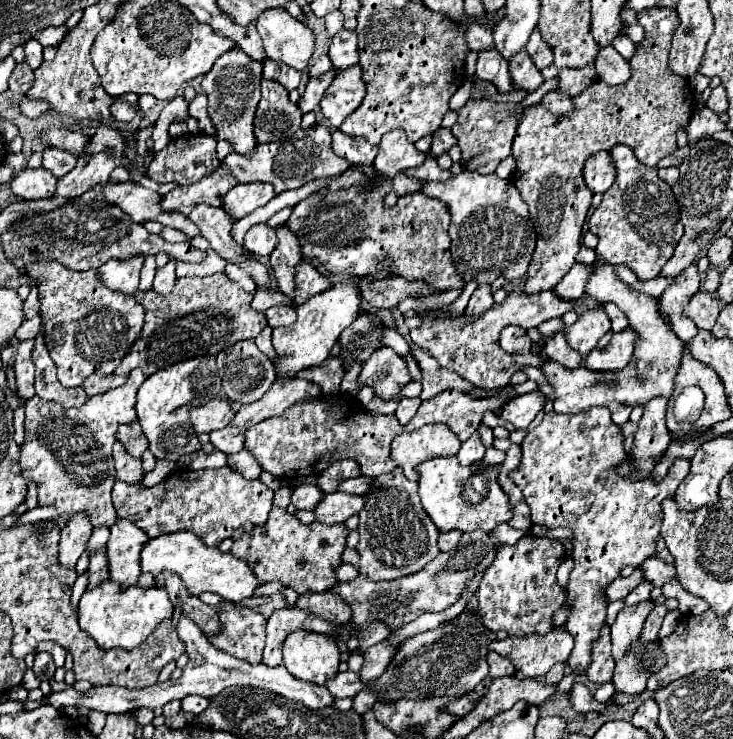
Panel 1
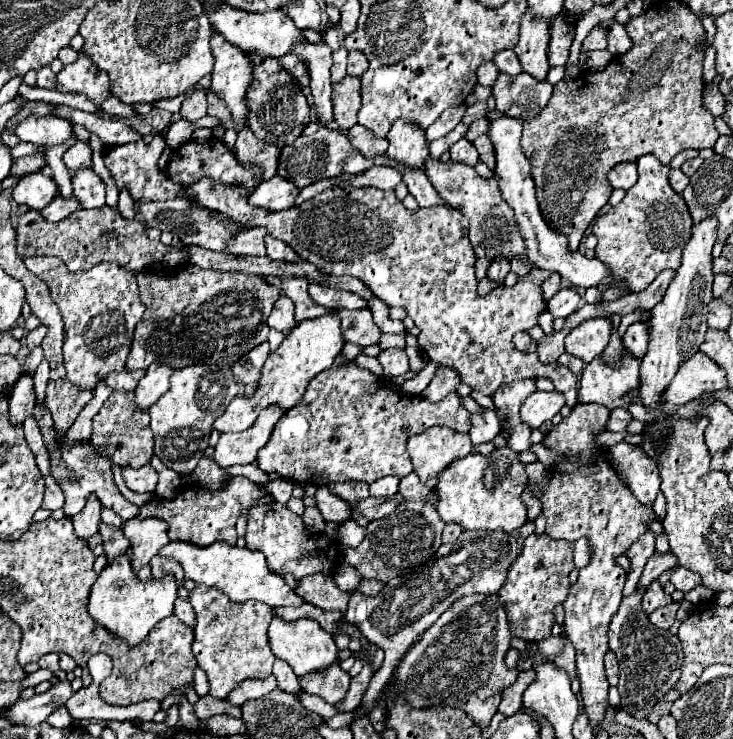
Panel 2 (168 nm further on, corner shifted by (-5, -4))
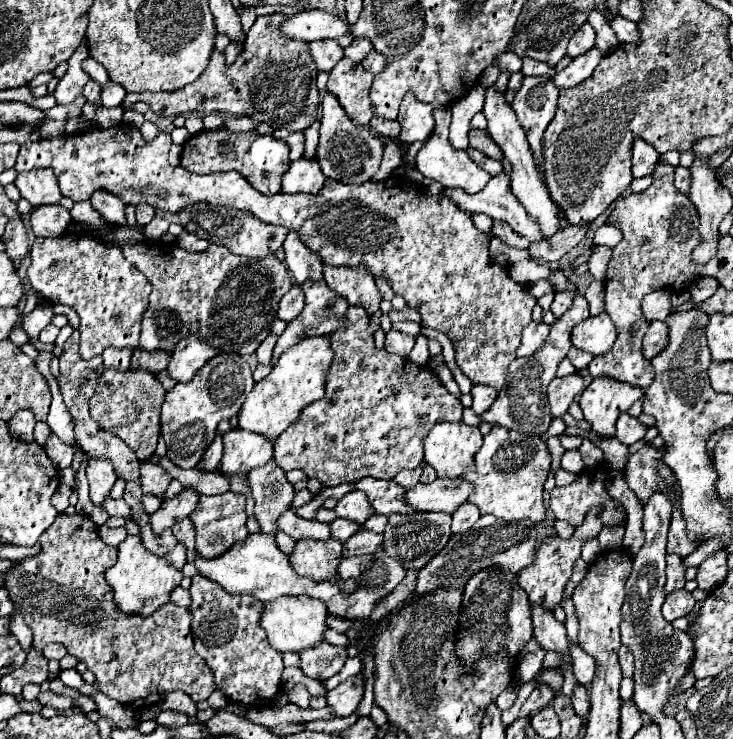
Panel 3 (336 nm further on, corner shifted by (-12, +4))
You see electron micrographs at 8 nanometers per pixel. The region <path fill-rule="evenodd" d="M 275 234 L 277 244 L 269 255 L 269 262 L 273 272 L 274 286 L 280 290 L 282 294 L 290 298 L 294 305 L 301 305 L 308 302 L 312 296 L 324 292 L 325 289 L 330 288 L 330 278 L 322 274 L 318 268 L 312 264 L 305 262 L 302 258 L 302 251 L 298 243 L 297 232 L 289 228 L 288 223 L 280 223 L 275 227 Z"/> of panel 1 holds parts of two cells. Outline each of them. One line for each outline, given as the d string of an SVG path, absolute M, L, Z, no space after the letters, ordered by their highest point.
M286 222L275 227L275 234L277 244L269 255L274 286L292 300L295 289L295 267L303 260L298 235Z
M302 260L295 267L295 289L293 289L292 301L296 306L305 304L312 296L330 288L330 285L328 276L322 274L312 264Z

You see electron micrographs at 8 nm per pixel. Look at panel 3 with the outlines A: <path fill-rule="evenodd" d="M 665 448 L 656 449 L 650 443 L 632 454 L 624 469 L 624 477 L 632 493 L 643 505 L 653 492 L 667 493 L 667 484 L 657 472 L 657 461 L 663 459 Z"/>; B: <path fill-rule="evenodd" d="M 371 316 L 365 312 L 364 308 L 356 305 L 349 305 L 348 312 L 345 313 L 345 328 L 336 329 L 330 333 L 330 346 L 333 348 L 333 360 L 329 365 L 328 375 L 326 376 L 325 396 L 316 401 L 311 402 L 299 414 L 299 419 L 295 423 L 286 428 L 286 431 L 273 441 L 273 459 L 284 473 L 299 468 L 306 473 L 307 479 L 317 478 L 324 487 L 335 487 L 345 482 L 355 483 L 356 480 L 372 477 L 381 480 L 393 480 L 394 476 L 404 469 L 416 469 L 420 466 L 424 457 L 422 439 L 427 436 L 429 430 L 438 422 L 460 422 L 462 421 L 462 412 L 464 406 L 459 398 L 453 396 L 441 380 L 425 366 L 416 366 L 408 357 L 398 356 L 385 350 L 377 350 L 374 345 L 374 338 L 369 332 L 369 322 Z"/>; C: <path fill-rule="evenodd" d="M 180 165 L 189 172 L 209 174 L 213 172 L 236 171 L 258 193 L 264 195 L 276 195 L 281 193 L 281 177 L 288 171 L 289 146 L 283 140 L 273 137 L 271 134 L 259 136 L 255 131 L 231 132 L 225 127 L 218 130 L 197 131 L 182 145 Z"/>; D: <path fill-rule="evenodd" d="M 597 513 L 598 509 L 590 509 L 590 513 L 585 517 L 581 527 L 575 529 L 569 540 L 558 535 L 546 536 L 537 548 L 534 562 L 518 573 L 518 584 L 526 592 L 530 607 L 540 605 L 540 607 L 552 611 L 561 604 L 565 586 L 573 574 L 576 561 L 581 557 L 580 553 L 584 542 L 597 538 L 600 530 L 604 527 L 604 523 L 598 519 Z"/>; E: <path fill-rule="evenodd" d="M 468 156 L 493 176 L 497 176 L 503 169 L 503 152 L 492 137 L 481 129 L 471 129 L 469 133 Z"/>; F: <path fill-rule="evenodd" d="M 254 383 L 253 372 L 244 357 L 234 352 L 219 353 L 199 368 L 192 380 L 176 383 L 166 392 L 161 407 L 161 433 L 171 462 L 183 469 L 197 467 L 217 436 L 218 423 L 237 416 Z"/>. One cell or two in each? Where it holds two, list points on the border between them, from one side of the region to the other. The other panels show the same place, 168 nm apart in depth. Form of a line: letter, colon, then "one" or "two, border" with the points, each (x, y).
A: one
B: one
C: one
D: one
E: two, border (469, 147), (475, 147), (486, 155), (501, 161)
F: one

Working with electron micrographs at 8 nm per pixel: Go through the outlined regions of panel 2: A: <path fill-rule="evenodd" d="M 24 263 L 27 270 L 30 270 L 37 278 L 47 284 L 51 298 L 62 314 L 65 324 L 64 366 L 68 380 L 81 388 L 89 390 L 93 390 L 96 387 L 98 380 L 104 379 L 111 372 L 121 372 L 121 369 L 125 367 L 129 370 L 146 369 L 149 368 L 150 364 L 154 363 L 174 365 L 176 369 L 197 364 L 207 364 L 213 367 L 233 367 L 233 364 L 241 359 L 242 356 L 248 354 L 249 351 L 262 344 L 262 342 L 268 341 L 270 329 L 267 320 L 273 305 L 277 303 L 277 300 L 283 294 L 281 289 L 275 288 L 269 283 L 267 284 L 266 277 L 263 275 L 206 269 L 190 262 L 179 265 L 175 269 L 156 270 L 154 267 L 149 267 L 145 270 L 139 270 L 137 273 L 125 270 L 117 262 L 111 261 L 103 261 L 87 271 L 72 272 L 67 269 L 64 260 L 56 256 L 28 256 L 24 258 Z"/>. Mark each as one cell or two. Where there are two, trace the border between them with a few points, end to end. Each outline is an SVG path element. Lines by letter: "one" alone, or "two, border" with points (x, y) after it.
A: two, border (135, 273), (139, 296), (145, 308), (132, 333), (126, 366)

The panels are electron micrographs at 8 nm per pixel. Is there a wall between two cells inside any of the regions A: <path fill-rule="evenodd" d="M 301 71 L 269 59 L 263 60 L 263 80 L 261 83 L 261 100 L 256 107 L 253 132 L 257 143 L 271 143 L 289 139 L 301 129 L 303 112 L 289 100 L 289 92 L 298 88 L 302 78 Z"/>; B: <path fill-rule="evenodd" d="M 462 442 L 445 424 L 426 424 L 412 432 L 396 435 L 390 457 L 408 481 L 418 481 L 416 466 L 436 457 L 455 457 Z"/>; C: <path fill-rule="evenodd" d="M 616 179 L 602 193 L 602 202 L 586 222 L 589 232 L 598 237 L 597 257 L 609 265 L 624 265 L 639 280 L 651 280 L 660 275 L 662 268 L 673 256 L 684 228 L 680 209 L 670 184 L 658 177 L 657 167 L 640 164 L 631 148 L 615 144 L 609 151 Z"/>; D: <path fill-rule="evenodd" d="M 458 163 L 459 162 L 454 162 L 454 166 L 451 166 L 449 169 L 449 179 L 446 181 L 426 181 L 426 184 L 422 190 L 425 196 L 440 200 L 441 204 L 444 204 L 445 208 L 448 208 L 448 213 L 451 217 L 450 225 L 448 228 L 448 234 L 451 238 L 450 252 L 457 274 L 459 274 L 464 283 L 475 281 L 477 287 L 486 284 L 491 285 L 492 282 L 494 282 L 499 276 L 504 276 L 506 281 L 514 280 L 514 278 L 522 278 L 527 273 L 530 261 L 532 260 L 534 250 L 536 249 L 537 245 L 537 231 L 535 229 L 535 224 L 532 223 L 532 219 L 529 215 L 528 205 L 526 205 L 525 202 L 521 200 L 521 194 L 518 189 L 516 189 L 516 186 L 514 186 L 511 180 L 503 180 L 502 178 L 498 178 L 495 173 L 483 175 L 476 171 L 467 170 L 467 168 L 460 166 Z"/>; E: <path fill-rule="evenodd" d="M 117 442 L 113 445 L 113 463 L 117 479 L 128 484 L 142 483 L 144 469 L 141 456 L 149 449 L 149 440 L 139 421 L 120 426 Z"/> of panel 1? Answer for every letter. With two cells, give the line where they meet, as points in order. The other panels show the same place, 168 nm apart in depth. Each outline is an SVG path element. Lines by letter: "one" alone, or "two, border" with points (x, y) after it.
A: two, border (263, 79), (276, 81), (288, 92)
B: one
C: one
D: one
E: two, border (117, 441), (129, 453), (140, 458)

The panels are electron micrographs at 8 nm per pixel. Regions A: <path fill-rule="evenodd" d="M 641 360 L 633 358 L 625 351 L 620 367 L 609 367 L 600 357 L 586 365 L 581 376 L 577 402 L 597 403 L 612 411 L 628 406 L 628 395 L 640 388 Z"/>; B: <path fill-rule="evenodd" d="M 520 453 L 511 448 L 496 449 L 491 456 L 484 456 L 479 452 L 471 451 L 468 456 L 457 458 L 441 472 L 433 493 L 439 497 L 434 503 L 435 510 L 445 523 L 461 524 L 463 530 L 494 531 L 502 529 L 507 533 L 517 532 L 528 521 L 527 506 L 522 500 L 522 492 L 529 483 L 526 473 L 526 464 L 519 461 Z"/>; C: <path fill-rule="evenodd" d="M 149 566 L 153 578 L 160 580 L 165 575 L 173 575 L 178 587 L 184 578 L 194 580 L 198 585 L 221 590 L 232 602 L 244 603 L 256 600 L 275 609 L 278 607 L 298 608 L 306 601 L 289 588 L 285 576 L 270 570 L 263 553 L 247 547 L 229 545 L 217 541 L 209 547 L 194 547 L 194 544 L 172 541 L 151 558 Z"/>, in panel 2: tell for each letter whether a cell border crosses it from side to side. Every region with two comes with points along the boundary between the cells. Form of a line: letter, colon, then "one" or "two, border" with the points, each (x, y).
A: one
B: one
C: two, border (158, 553), (175, 558), (180, 563), (184, 577)

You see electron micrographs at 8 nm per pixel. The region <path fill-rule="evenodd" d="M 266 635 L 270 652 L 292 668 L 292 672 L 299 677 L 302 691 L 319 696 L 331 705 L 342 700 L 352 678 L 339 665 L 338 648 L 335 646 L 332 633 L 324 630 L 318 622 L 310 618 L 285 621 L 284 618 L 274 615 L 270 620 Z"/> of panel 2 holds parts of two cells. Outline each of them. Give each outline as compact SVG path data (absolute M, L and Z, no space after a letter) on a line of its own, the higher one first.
M272 616L266 632L270 652L276 658L284 660L298 677L318 669L328 668L333 662L338 662L338 648L335 646L334 635L319 625L313 619L299 618L285 621L284 618Z
M339 661L333 662L328 668L318 669L299 677L302 691L319 696L331 705L342 700L351 680L349 673L341 669Z

